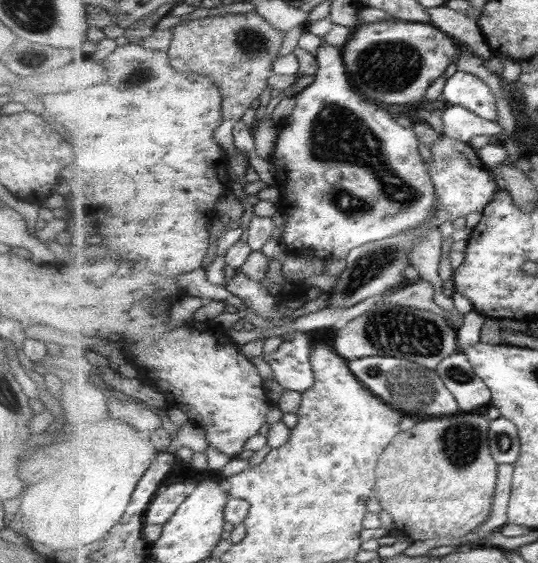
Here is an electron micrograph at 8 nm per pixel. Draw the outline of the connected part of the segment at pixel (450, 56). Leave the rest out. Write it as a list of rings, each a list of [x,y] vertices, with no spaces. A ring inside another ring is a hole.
[[[385,19],[375,23],[364,23],[352,31],[344,45],[344,60],[354,86],[367,98],[386,104],[408,104],[414,100],[422,100],[428,88],[435,80],[444,76],[450,64],[457,61],[459,55],[458,39],[430,23],[414,21],[398,21]]]

